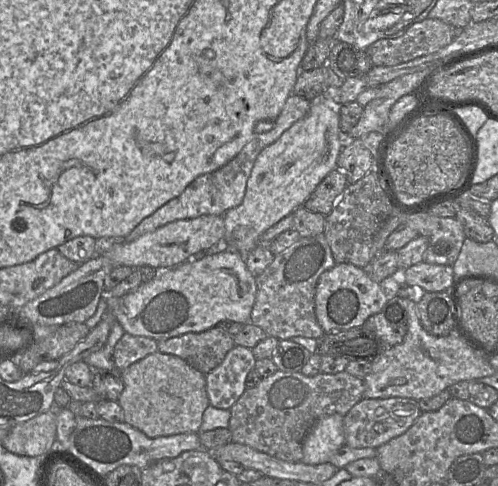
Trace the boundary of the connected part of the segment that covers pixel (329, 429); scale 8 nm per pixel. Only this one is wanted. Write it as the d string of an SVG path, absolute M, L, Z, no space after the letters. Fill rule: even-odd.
M333 414L318 420L306 434L301 462L309 465L329 463L331 457L345 446L343 416Z

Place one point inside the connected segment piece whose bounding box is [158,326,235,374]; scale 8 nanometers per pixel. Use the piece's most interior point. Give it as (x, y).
(204, 351)

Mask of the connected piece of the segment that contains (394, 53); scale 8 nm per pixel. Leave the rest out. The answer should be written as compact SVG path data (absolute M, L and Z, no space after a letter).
M427 17L398 38L377 40L365 52L374 66L393 66L439 50L456 37L458 30L441 19Z

